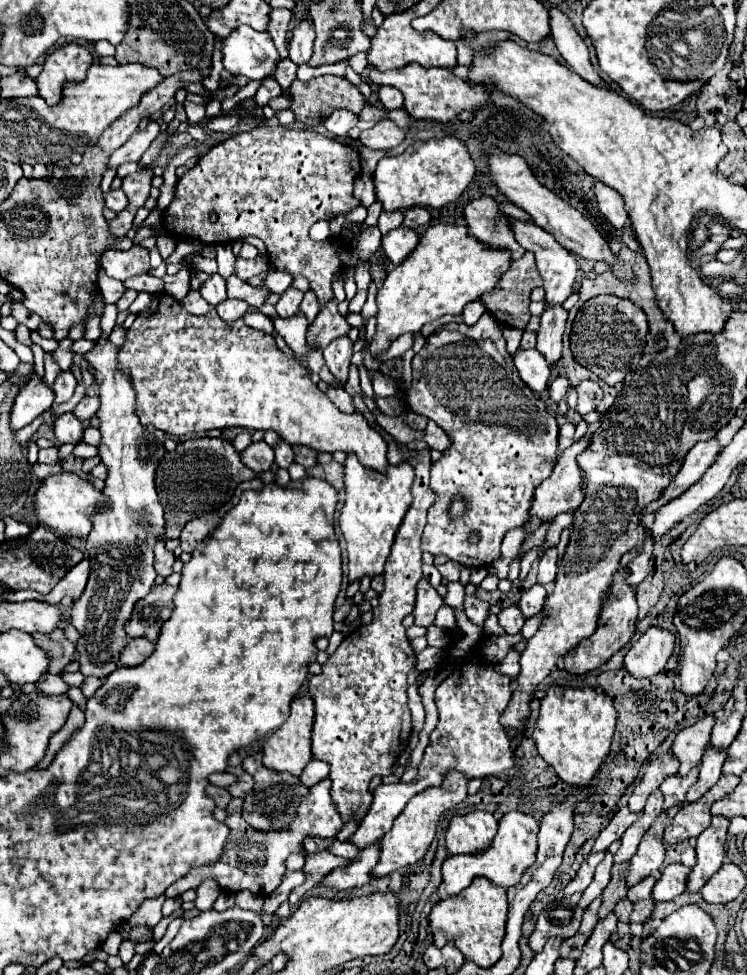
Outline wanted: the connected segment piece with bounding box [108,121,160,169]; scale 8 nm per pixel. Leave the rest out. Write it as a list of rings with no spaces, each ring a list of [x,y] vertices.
[[[150,123],[146,131],[136,131],[120,149],[116,149],[110,159],[108,159],[108,169],[118,169],[122,163],[128,163],[128,161],[134,161],[138,163],[140,157],[144,155],[144,151],[150,147],[150,143],[158,137],[160,133],[160,127],[158,123]]]

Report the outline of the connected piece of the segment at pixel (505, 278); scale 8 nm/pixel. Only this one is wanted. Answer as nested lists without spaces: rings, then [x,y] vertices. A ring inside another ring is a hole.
[[[524,253],[522,259],[514,261],[510,265],[510,269],[500,277],[498,285],[484,293],[480,297],[480,303],[486,307],[486,311],[504,327],[516,327],[516,329],[524,329],[530,321],[530,311],[528,311],[528,303],[530,303],[530,291],[534,287],[540,287],[542,285],[542,277],[538,275],[538,269],[536,269],[536,263],[534,263],[534,257],[532,253]]]

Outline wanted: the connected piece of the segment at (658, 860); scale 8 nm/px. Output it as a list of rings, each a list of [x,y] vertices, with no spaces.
[[[672,807],[668,811],[662,811],[658,819],[652,823],[652,827],[644,833],[636,855],[630,859],[630,873],[626,877],[628,889],[632,889],[638,881],[642,881],[648,875],[658,877],[660,865],[664,861],[664,845],[662,845],[662,833],[678,813],[678,807]]]

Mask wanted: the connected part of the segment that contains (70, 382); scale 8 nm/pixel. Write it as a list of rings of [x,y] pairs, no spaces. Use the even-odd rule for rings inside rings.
[[[62,371],[62,373],[56,377],[56,383],[54,383],[54,387],[52,387],[52,391],[54,391],[54,395],[56,395],[54,407],[66,403],[66,401],[74,395],[74,389],[76,389],[76,377],[72,375],[72,371]]]

